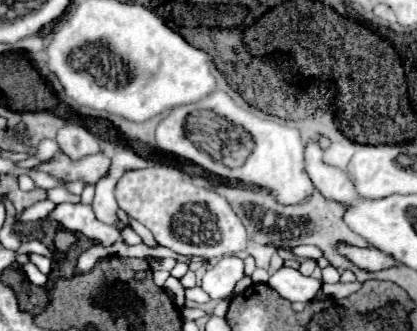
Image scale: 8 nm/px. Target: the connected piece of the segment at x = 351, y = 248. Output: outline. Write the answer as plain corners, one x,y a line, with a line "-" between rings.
340,241
338,253
362,271
382,271
382,269
390,269
396,265
396,261
390,255
382,253
376,247
356,247
356,245

